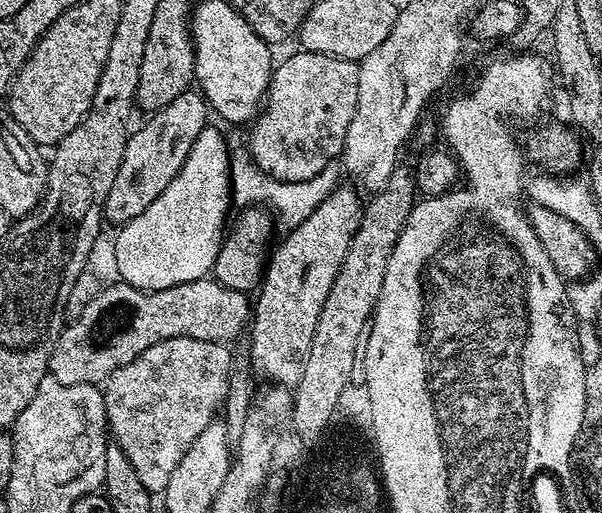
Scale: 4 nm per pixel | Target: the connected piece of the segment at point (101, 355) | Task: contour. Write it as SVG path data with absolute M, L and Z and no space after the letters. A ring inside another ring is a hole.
M208 276L190 283L175 284L171 288L161 291L145 291L128 283L117 280L114 286L106 285L97 291L95 300L83 308L81 315L72 319L62 329L57 343L53 345L51 360L49 361L49 374L59 384L87 384L96 386L104 384L115 372L115 368L123 368L123 364L131 364L139 352L147 352L151 344L159 344L163 340L172 338L194 338L208 342L232 343L232 338L237 338L241 333L246 333L251 322L251 298L246 291L232 290L216 278Z

